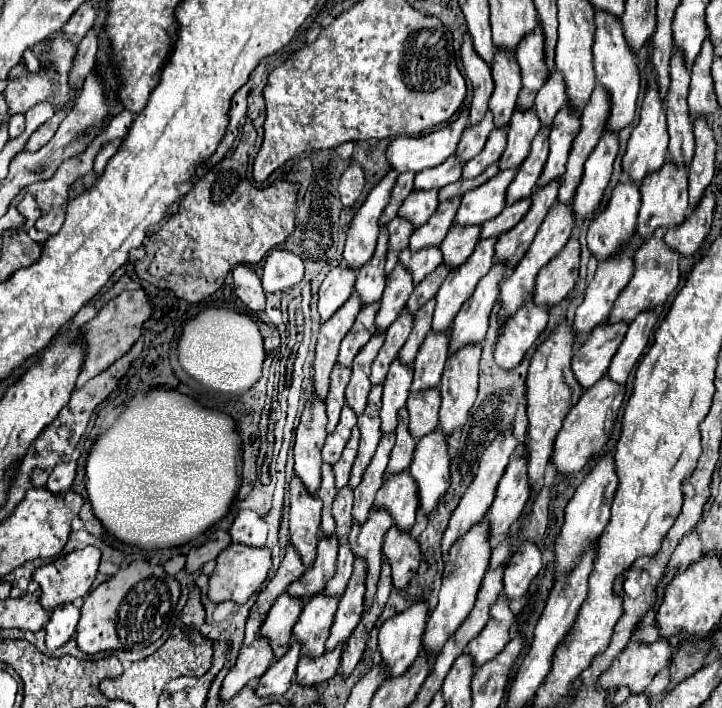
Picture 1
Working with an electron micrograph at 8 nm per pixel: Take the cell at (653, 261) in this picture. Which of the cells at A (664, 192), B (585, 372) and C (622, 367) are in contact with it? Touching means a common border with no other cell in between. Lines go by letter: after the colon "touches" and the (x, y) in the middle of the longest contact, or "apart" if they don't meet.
A: touches (654, 231)
B: touches (617, 322)
C: touches (643, 311)

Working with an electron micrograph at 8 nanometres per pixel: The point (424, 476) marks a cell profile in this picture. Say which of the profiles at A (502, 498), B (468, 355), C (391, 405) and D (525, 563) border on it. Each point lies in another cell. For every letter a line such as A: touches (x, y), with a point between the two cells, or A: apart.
A: apart
B: touches (441, 432)
C: apart
D: apart

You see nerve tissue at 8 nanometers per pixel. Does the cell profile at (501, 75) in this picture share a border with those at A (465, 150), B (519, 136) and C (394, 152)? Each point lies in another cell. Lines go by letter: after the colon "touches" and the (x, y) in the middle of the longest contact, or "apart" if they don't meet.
A: touches (492, 117)
B: touches (511, 118)
C: apart

